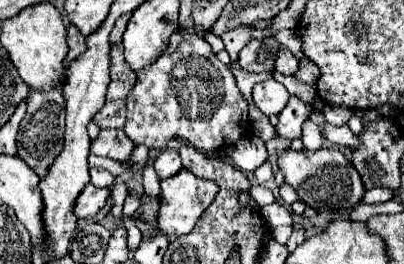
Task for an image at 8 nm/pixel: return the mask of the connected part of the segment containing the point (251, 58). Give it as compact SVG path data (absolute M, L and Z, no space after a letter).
M262 37L252 39L242 51L240 51L240 67L250 73L262 73L262 71L274 71L274 63L278 59L278 39L276 37Z

